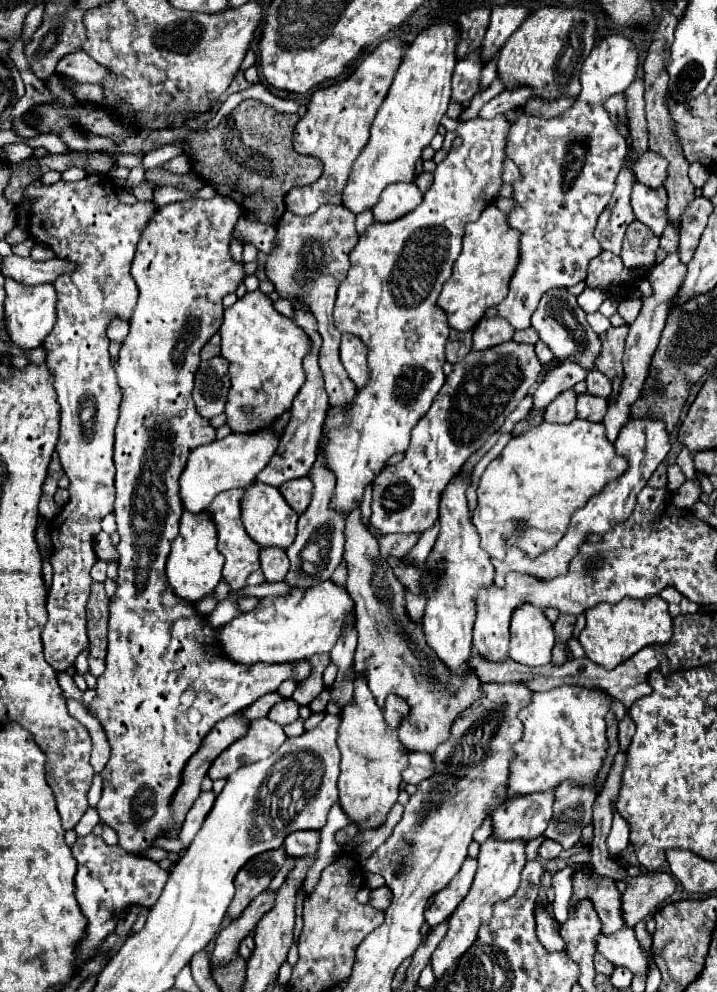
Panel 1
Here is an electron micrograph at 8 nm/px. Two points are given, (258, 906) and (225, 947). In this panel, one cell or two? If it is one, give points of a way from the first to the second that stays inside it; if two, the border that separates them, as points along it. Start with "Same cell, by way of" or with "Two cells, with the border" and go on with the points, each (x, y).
Same cell, by way of (243, 927)

